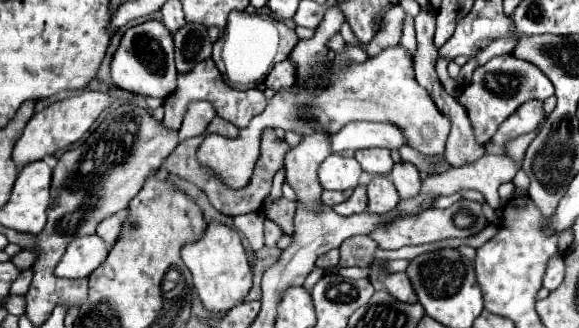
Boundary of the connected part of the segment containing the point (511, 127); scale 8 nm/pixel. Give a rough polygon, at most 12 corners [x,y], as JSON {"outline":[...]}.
{"outline":[[526,101],[500,125],[492,145],[534,131],[544,117],[542,101]]}

